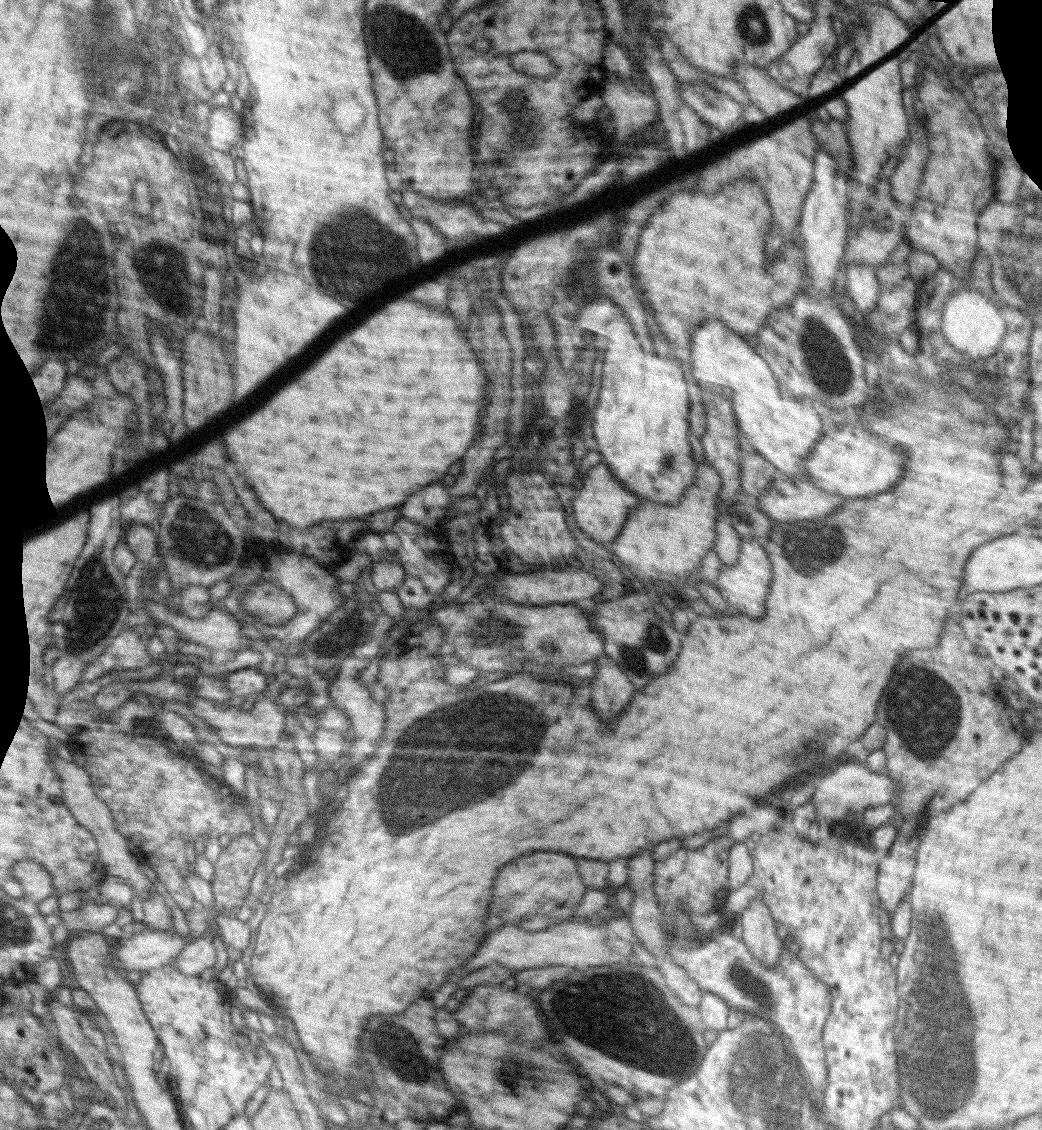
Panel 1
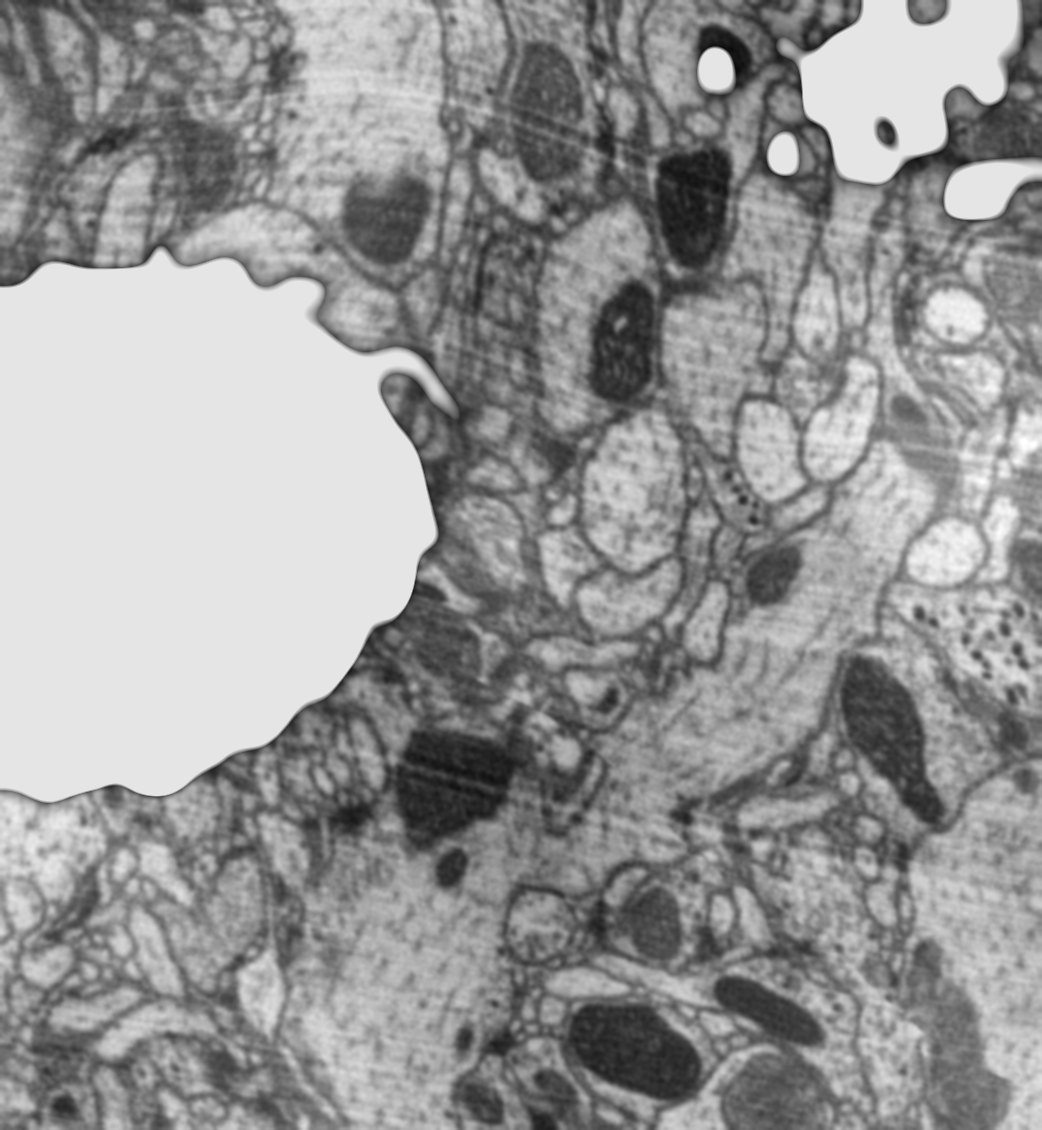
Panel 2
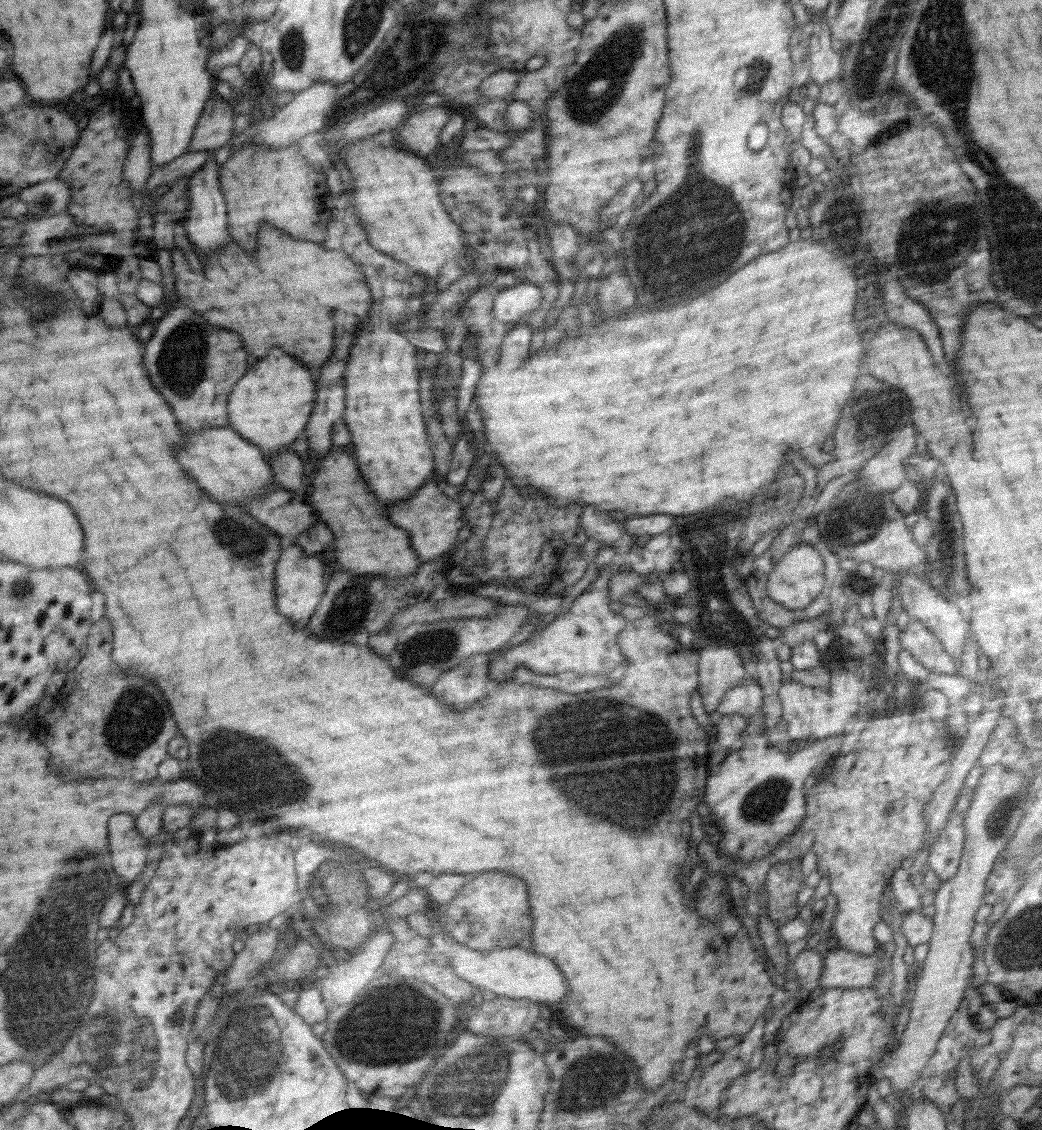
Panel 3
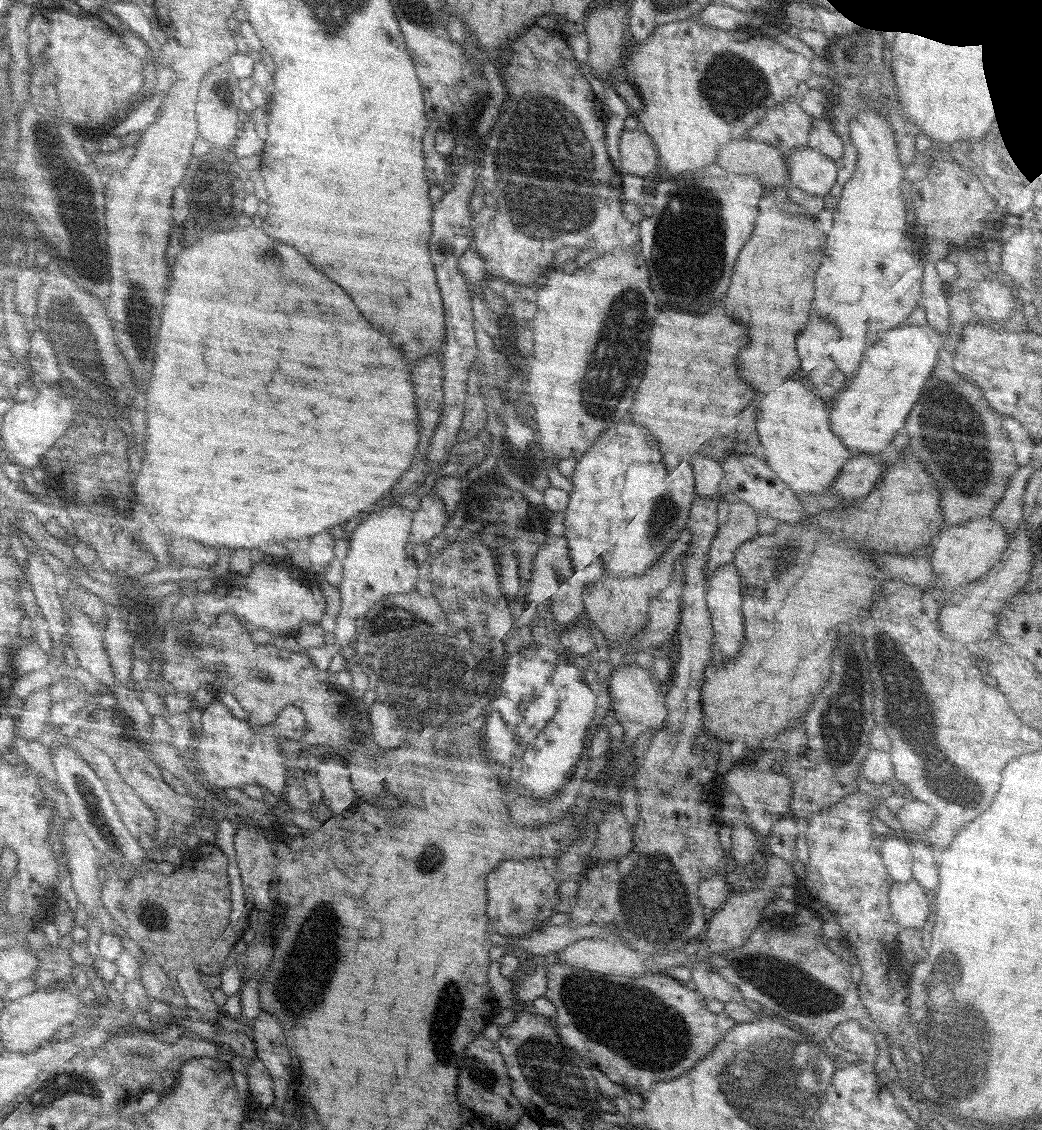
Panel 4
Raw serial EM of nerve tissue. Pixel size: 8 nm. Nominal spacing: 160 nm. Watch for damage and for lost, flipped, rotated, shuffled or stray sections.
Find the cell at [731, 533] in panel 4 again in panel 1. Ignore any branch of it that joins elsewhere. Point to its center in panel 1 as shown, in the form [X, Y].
[757, 468]

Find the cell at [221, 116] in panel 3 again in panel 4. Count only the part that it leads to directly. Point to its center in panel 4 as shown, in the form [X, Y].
[787, 127]

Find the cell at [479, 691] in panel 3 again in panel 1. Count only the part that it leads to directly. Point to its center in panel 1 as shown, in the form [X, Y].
[611, 691]

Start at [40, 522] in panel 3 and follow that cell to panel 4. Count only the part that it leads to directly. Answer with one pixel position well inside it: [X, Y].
[966, 553]

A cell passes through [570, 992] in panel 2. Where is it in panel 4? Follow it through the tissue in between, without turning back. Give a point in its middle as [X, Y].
[611, 956]

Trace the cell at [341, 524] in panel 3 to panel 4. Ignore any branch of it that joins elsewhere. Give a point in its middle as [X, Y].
[620, 608]

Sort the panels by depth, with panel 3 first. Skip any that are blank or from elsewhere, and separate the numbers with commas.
3, 1, 2, 4

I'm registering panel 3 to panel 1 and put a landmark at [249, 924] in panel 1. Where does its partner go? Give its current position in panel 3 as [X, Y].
[770, 950]

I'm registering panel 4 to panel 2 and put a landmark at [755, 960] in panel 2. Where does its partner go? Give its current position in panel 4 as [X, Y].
[752, 927]

